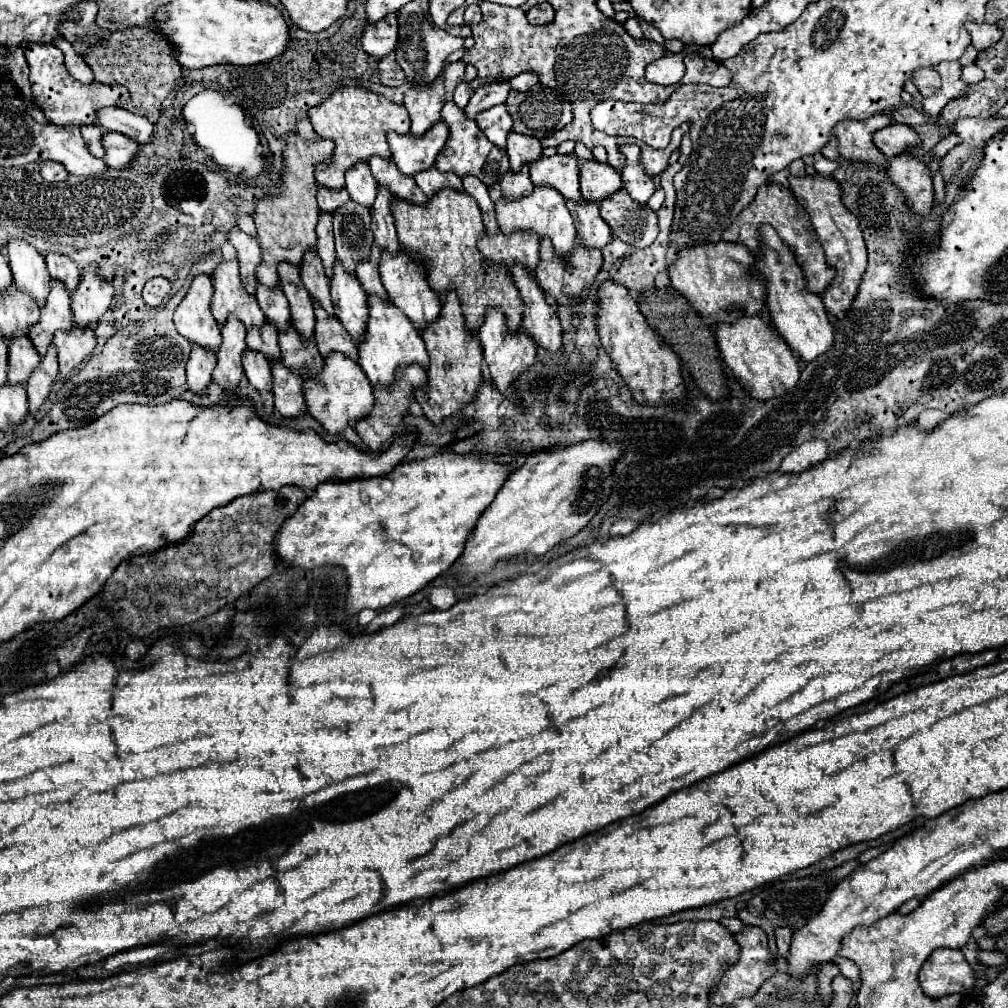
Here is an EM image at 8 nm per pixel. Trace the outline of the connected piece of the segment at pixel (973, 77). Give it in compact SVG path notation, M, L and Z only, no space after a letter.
M975 63L962 68L961 81L965 81L967 85L979 83L983 77L985 77L985 73L983 73L983 71L979 71L979 67L977 67Z

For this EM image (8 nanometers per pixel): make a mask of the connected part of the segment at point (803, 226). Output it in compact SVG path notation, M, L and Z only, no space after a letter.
M765 183L763 187L759 187L755 199L751 201L751 207L745 207L743 213L739 213L739 217L735 219L735 227L729 227L725 231L725 241L737 241L737 243L743 243L747 245L753 253L759 251L759 241L757 241L757 229L759 225L763 223L769 223L777 235L791 247L793 245L793 253L795 253L795 259L799 261L803 273L805 273L805 279L807 279L807 289L813 291L813 293L821 293L827 289L827 283L831 283L835 271L827 265L825 261L825 255L823 255L823 249L819 247L819 241L815 239L815 233L811 229L811 223L807 221L807 215L799 209L799 205L795 203L793 195L789 193L789 189L781 187L779 183Z

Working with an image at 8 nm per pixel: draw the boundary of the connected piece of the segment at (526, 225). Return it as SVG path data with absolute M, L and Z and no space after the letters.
M533 187L533 193L523 199L499 199L497 203L497 221L499 229L503 233L513 233L517 229L533 229L539 233L539 237L549 237L553 241L553 247L559 255L567 257L569 251L575 247L575 225L571 219L571 213L565 207L563 195L551 187Z

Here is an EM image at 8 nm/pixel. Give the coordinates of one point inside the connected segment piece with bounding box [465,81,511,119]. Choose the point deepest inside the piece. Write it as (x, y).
(489, 95)

